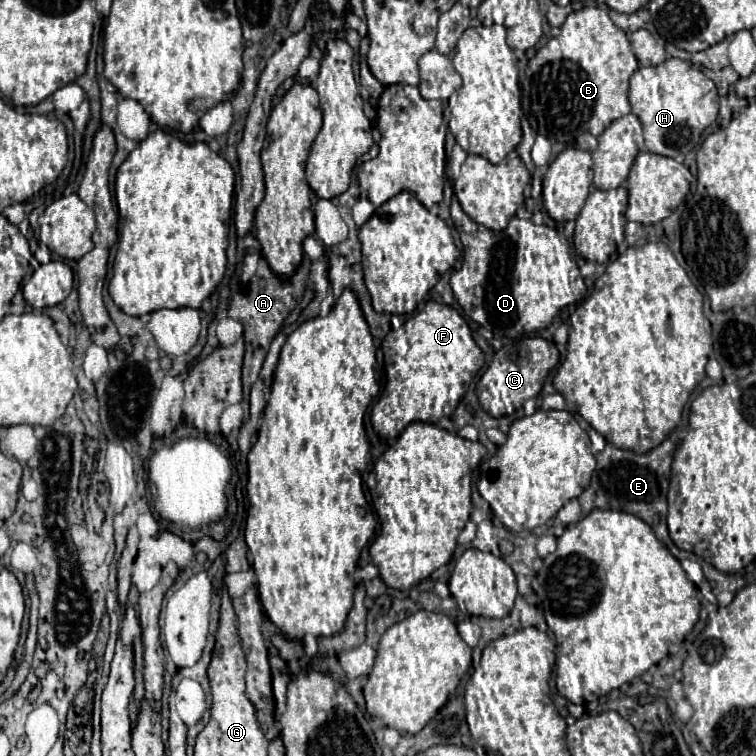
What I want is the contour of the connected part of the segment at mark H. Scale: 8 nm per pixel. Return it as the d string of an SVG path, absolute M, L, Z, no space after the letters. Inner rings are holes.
M667 59L657 67L639 67L629 81L629 101L645 131L645 147L651 153L681 159L693 151L701 133L717 119L719 95L715 83L683 59Z

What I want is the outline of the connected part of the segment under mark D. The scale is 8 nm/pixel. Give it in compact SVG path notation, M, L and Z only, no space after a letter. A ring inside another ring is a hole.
M455 201L451 203L451 217L455 229L459 231L459 239L463 243L463 263L459 271L451 273L451 289L455 299L459 301L463 313L479 323L481 327L493 331L501 337L523 337L535 331L541 331L551 325L553 317L569 303L577 303L587 295L587 287L579 273L575 255L571 253L569 241L553 227L535 225L531 219L513 217L505 231L491 231L475 221L471 221L461 205Z

